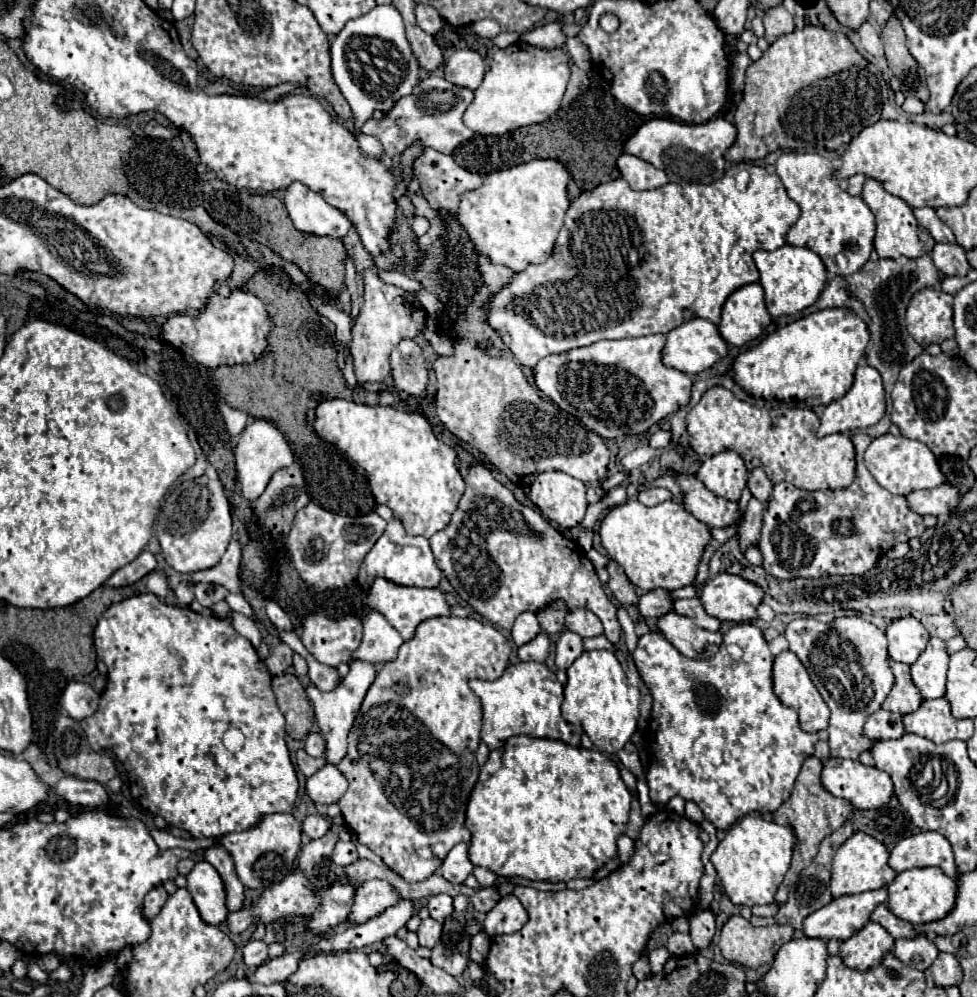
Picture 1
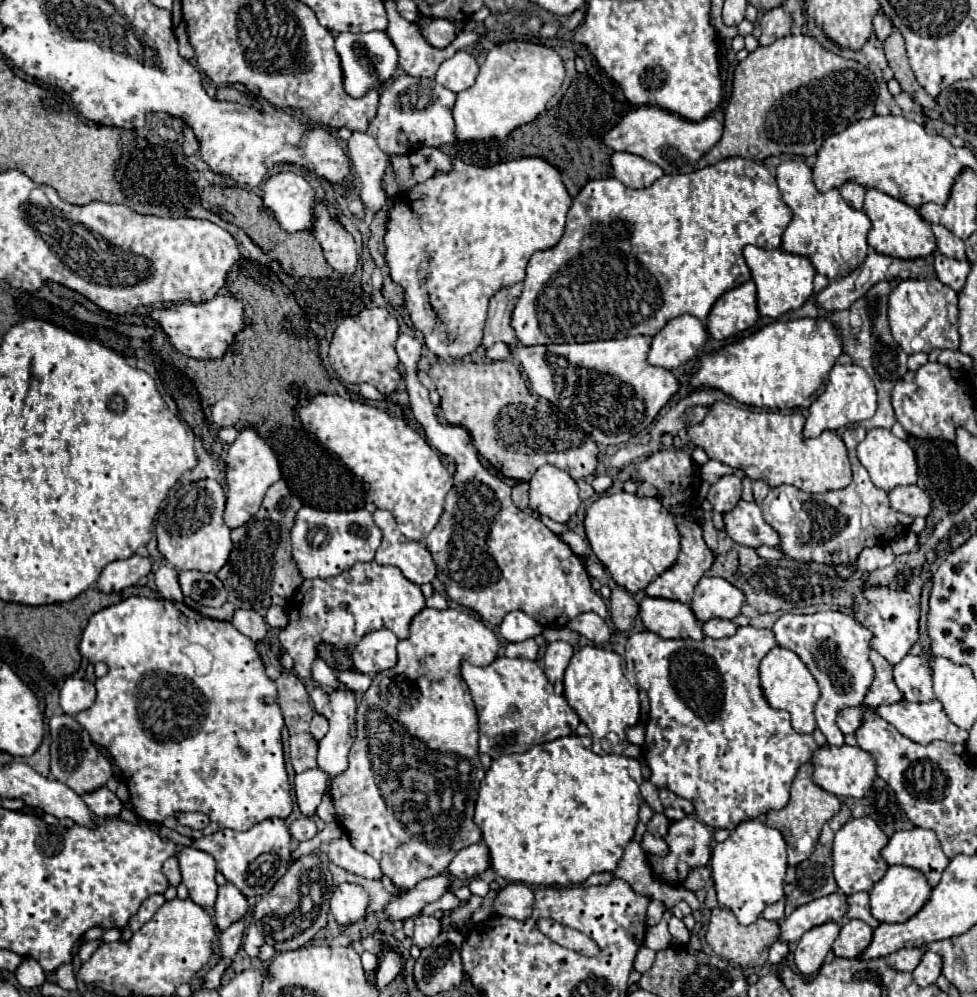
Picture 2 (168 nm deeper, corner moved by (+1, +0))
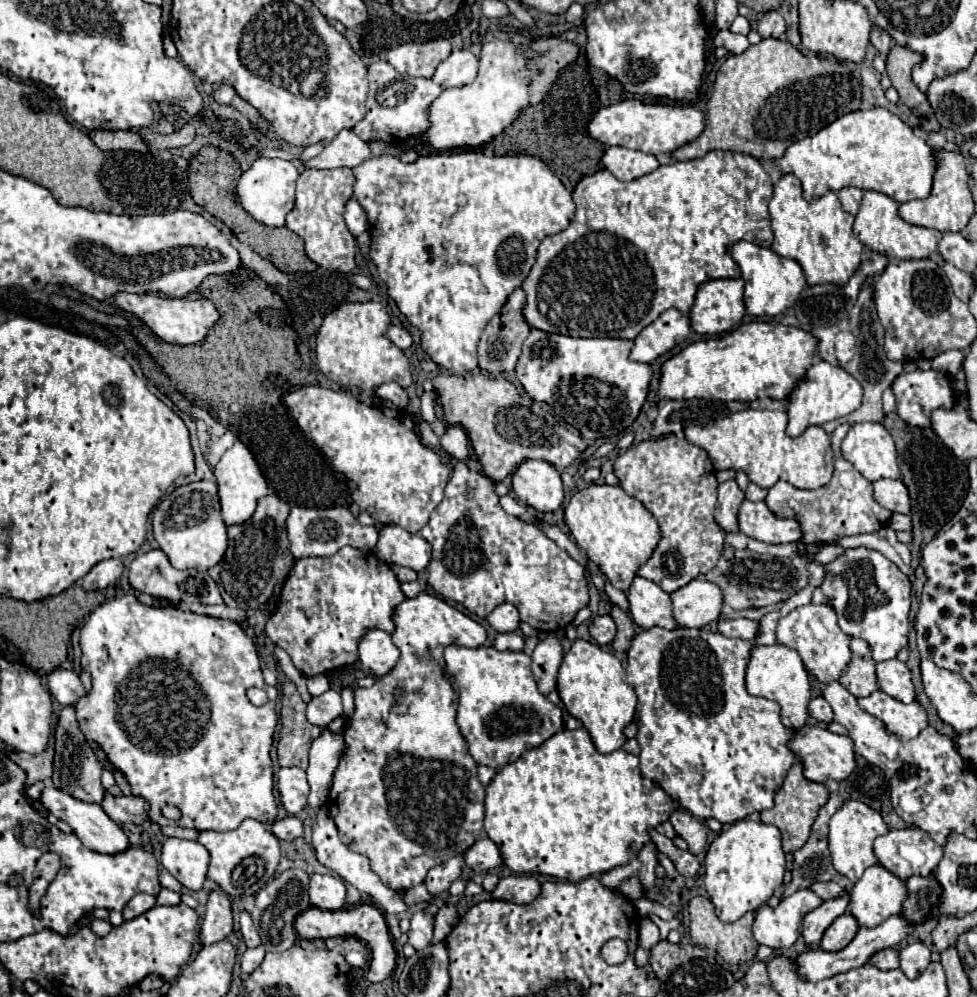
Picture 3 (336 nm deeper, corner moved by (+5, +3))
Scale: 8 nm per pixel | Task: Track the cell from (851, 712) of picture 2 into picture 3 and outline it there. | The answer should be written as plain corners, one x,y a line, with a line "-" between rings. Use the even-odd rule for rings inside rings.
820,696
810,700
808,710
810,710
810,716
812,716
814,720
818,720
818,722
826,722
826,724
830,724
830,722
834,720
834,712
832,712
830,704
828,704
824,698
820,698

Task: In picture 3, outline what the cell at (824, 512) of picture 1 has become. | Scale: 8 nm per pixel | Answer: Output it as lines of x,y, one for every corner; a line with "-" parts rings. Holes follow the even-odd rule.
840,424
832,434
832,450
838,462
838,468
834,470
832,480
818,488
818,490
800,490
788,482
776,482
766,496
766,506
770,512
782,518
798,520
802,528
802,540
806,544
834,544
836,540
844,536
856,536
856,534
872,534
880,530
892,516
890,510
882,508
874,500
872,482
866,480
844,456
840,450
840,444
850,430
850,424

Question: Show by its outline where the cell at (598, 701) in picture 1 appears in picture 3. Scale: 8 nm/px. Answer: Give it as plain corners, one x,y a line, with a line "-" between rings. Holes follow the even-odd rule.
574,640
570,652
564,656
556,684
566,710
574,718
582,720
598,752
608,754
622,748
626,742
624,728
634,718
636,694
624,682
624,668
612,652
606,652
586,640

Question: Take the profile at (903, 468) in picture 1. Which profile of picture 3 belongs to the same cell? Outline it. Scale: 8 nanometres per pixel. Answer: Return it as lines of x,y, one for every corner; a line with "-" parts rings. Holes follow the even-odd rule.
878,422
854,424
842,442
842,454
870,482
900,478
894,440

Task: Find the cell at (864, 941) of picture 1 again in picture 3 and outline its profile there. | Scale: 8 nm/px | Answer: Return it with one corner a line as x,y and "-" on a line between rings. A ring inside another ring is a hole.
850,912
838,916
832,926
824,932
822,940
820,940
820,948
828,950
828,952
838,952
842,948
846,948
850,944
850,940
856,936
858,932
858,920
854,920
854,916
850,916

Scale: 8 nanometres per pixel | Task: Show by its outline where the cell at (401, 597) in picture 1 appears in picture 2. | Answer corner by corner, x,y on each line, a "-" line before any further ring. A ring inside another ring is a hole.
376,561
356,563
348,571
326,579
304,579
288,607
288,625
280,629
280,645
294,659
294,671
300,679
312,677
312,663
318,657
318,645
328,643
336,651
352,653
358,641
378,629
390,629
398,639
408,637
412,617
426,607
418,585
410,583
398,567
378,565

